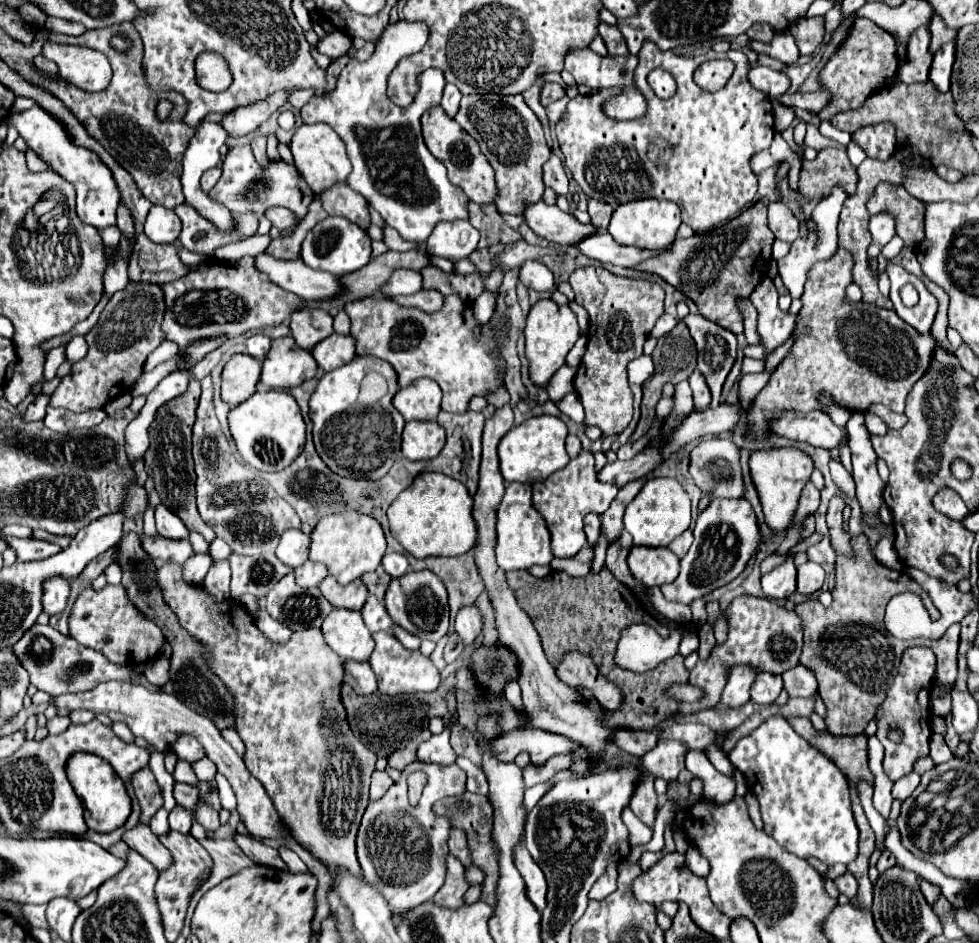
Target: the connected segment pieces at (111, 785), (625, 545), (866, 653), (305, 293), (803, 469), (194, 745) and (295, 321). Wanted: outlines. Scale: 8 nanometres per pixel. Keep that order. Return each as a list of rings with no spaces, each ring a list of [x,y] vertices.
[[[74,753],[66,763],[66,773],[76,795],[84,805],[84,819],[88,829],[98,833],[110,833],[126,823],[132,813],[132,801],[126,793],[124,781],[118,777],[110,763],[106,763],[94,753]]]
[[[622,531],[620,539],[616,541],[616,545],[610,545],[608,547],[606,563],[604,565],[606,565],[606,569],[610,573],[614,573],[618,577],[620,583],[624,583],[626,587],[632,589],[636,585],[636,579],[632,577],[632,573],[628,569],[628,563],[626,563],[626,557],[628,557],[630,549],[632,549],[632,537],[630,537],[630,533]]]
[[[854,535],[850,539],[850,545],[854,549],[852,557],[836,553],[836,577],[834,589],[832,589],[832,605],[828,609],[822,607],[822,615],[816,619],[802,619],[804,625],[804,647],[800,655],[800,663],[814,671],[818,677],[818,693],[828,709],[826,725],[832,735],[860,735],[864,727],[872,721],[876,707],[884,701],[884,695],[888,687],[892,685],[900,657],[908,647],[930,647],[938,659],[936,669],[936,685],[932,687],[934,695],[946,695],[956,681],[956,653],[958,653],[958,635],[960,635],[960,623],[950,627],[944,637],[938,641],[900,641],[892,637],[882,623],[884,609],[888,601],[896,593],[914,591],[922,597],[928,613],[932,619],[938,619],[940,613],[932,605],[928,593],[910,579],[902,571],[888,569],[880,565],[870,551],[868,537]]]
[[[258,253],[254,257],[254,265],[264,277],[268,277],[268,281],[298,295],[304,301],[330,299],[342,289],[336,275],[310,269],[302,259],[284,261],[268,253]]]
[[[790,447],[768,449],[768,451],[764,449],[764,451],[754,451],[750,455],[750,477],[762,503],[764,521],[774,533],[786,533],[788,527],[792,525],[800,493],[808,483],[812,469],[814,469],[812,459],[800,449],[790,449]]]
[[[180,733],[180,737],[176,737],[176,745],[172,745],[172,751],[176,753],[178,759],[188,761],[188,763],[204,757],[202,745],[192,735],[184,735],[184,733]]]
[[[300,309],[292,313],[292,337],[302,349],[312,349],[316,343],[334,333],[332,315],[324,309]]]

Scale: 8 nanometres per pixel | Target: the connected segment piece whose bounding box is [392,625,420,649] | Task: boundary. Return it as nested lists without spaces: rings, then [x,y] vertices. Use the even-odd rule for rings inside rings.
[[[392,627],[392,633],[394,633],[394,637],[406,647],[406,649],[418,649],[420,647],[420,639],[418,637],[414,637],[412,633],[408,633],[406,629],[400,629],[400,627]]]

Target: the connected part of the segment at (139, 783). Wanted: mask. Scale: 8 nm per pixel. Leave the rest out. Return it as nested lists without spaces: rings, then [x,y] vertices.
[[[146,767],[146,769],[140,769],[134,777],[132,777],[132,785],[134,785],[134,791],[136,791],[136,797],[140,801],[140,807],[142,807],[142,817],[140,821],[142,823],[148,823],[154,813],[158,811],[158,807],[162,807],[162,797],[160,797],[160,785],[154,777],[154,773]]]

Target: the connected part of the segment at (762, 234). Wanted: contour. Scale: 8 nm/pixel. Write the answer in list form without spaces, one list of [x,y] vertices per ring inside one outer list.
[[[764,197],[756,205],[728,221],[726,225],[720,225],[704,233],[694,233],[690,239],[676,239],[664,253],[658,253],[648,261],[642,261],[634,269],[656,273],[674,289],[690,297],[696,303],[702,317],[738,335],[744,331],[744,325],[742,313],[736,305],[736,297],[750,297],[752,289],[756,289],[756,285],[766,275],[766,267],[770,263],[774,237],[768,229],[766,209],[768,199]]]

